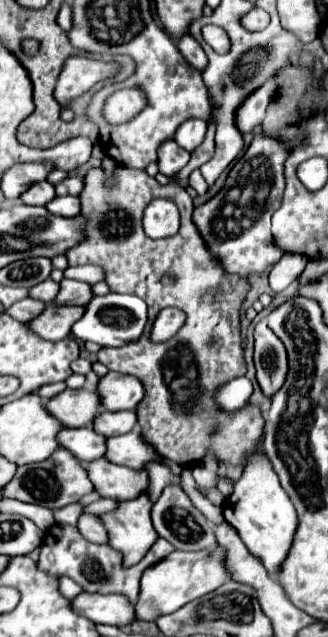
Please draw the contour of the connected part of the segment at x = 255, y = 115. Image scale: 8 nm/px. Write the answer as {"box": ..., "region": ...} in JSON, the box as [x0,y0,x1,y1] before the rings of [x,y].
{"box":[236,81,278,133],"region":[[[276,81],[264,83],[260,89],[256,89],[240,105],[238,115],[236,115],[236,125],[240,125],[238,129],[248,133],[248,131],[254,131],[254,129],[262,127],[262,119],[266,115],[266,107],[270,107],[272,99],[278,99],[278,83]]]}

